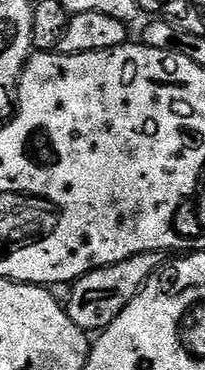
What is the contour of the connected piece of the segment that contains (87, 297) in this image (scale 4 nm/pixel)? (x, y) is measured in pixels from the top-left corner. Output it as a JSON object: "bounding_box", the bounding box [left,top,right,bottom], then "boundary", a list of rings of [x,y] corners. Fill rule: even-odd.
{"bounding_box":[64,251,163,333],"boundary":[[[149,251],[140,253],[136,257],[128,257],[128,261],[120,261],[116,265],[108,265],[81,275],[69,288],[70,296],[64,299],[68,317],[72,317],[74,324],[87,333],[105,331],[108,325],[112,325],[112,321],[116,321],[116,317],[120,317],[120,313],[124,313],[127,305],[133,301],[163,263],[163,252]]]}

